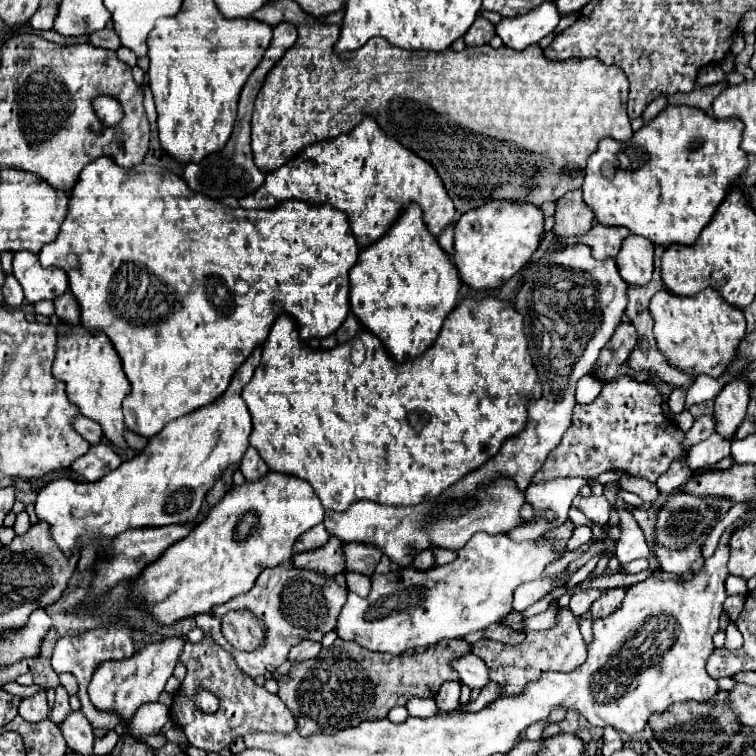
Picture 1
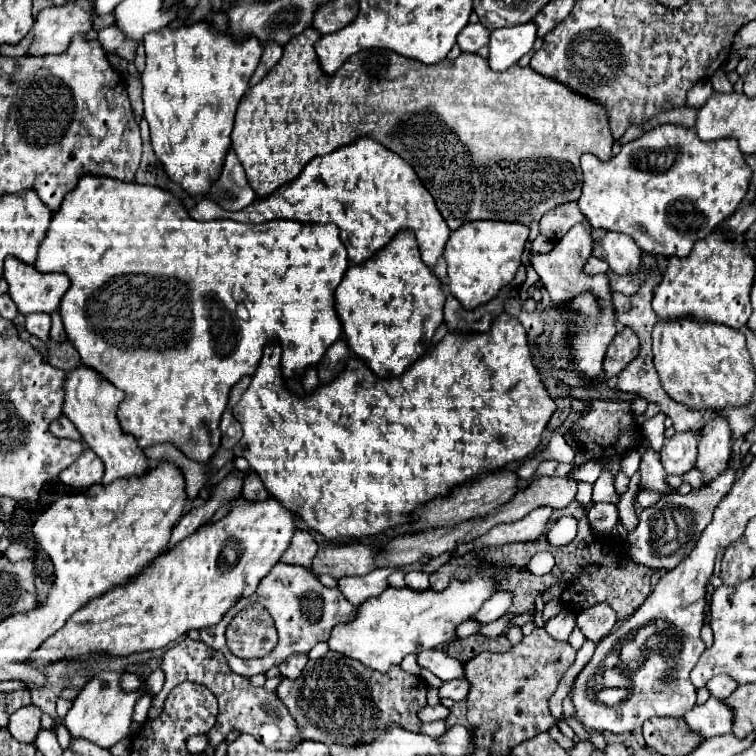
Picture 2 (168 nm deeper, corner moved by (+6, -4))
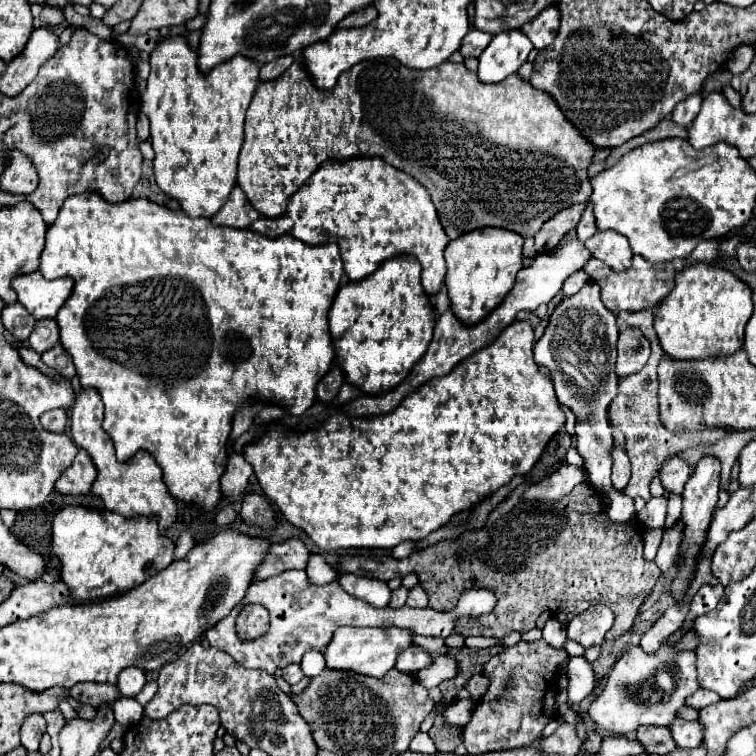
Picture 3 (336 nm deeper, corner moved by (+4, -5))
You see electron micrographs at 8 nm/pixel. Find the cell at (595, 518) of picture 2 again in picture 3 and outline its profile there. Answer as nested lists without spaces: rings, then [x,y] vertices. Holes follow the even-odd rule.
[[[610,489],[606,493],[608,497],[608,517],[616,523],[624,523],[624,521],[630,521],[636,517],[636,509],[634,509],[634,501],[622,493],[622,491],[616,491],[616,489]]]

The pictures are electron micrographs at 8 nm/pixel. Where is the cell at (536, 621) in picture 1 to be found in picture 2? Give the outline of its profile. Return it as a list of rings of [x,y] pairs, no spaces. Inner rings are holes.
[[[562,610],[560,614],[556,614],[554,618],[550,618],[546,624],[544,624],[544,630],[554,638],[554,640],[568,640],[572,628],[576,626],[576,618]]]

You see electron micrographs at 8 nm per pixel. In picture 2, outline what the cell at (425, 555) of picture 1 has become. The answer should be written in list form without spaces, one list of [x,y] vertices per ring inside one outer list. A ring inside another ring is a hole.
[[[410,570],[406,574],[406,586],[408,588],[428,588],[430,586],[428,578],[430,578],[430,574],[426,574],[422,570]]]

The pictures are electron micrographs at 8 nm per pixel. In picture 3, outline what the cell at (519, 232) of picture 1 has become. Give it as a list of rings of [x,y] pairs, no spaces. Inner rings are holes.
[[[496,227],[474,229],[448,243],[444,251],[448,265],[446,289],[450,297],[450,309],[460,323],[476,325],[478,321],[484,321],[484,317],[488,317],[496,305],[500,305],[514,285],[516,273],[522,269],[522,243],[524,239],[518,233]]]

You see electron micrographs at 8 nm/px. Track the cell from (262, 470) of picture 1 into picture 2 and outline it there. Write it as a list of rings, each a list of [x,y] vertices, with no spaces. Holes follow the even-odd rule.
[[[246,472],[242,484],[242,498],[246,500],[264,500],[268,498],[268,490],[264,488],[260,476],[256,472]]]

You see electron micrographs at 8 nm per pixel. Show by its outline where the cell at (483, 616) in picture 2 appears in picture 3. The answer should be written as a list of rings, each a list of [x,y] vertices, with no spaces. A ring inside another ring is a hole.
[[[288,571],[280,573],[276,577],[270,577],[268,581],[258,581],[248,587],[248,593],[242,599],[244,603],[260,603],[268,609],[270,613],[270,627],[268,633],[254,641],[240,641],[234,629],[234,619],[238,615],[238,605],[220,619],[218,625],[206,631],[206,639],[210,641],[212,647],[222,649],[228,653],[236,663],[240,663],[246,669],[264,669],[268,673],[274,673],[276,669],[284,669],[290,663],[300,663],[302,655],[306,651],[322,651],[330,643],[334,631],[338,627],[350,625],[350,627],[400,627],[400,629],[410,629],[412,633],[418,635],[428,635],[428,637],[440,637],[446,639],[452,633],[452,625],[456,623],[458,617],[470,615],[486,615],[496,607],[496,595],[488,589],[466,589],[462,597],[458,599],[456,609],[452,613],[436,613],[428,607],[424,609],[414,609],[414,607],[400,607],[400,609],[390,609],[390,607],[374,607],[358,597],[348,595],[338,581],[332,581],[328,585],[312,585],[306,577],[306,571]]]

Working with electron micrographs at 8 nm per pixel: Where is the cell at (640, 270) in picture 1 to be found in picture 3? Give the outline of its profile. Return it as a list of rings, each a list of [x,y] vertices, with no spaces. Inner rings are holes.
[[[598,231],[584,245],[592,253],[592,257],[604,261],[614,271],[624,271],[634,255],[628,239],[616,231]]]

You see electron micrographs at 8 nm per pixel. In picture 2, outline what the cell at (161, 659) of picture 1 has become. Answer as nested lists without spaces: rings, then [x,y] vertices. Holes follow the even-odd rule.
[[[100,672],[96,674],[80,692],[80,696],[74,700],[72,708],[68,710],[68,714],[64,716],[64,726],[68,728],[70,736],[74,738],[86,738],[94,744],[98,744],[100,748],[110,748],[112,744],[124,740],[130,732],[130,724],[132,724],[132,714],[134,714],[134,706],[136,702],[148,694],[146,692],[146,676],[140,676],[140,688],[134,692],[124,692],[122,690],[122,674],[124,672]]]

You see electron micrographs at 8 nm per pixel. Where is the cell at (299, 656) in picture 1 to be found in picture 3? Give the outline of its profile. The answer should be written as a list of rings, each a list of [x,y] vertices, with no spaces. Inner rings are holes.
[[[288,665],[288,669],[282,671],[282,677],[284,677],[290,685],[296,685],[296,683],[304,677],[304,673],[302,673],[300,665]]]

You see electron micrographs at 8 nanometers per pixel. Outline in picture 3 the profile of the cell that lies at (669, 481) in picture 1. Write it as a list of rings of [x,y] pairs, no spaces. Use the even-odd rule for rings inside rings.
[[[670,457],[664,463],[664,469],[660,471],[660,481],[662,481],[662,487],[668,493],[682,495],[684,485],[690,479],[690,475],[692,475],[692,471],[690,471],[690,467],[686,465],[686,461],[682,457]]]

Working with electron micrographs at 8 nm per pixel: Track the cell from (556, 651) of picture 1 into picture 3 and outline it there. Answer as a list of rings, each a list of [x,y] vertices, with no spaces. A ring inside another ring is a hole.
[[[546,641],[516,643],[504,649],[484,665],[484,675],[490,679],[488,693],[474,709],[472,721],[464,727],[464,747],[470,755],[488,751],[528,747],[540,739],[542,729],[556,715],[556,681],[558,667],[568,659],[566,651],[552,649]]]

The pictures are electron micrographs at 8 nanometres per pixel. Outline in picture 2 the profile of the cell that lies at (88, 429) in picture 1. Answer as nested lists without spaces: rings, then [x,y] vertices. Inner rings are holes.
[[[60,416],[58,420],[54,420],[54,422],[52,422],[52,426],[50,426],[50,430],[52,430],[52,432],[54,432],[54,436],[58,436],[58,438],[82,440],[80,432],[74,428],[74,424],[72,424],[66,416]]]

